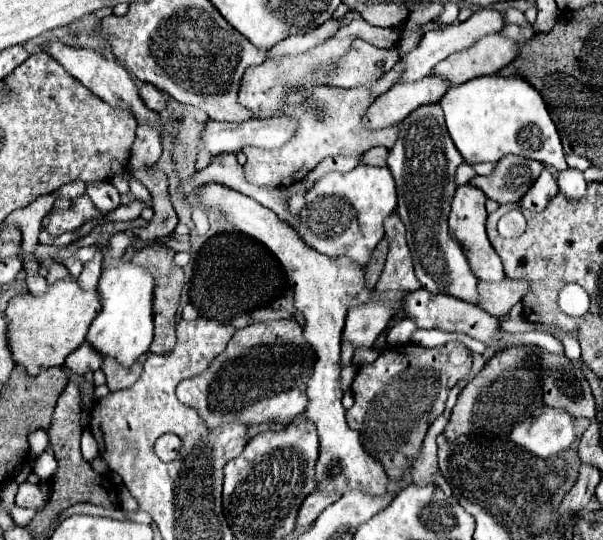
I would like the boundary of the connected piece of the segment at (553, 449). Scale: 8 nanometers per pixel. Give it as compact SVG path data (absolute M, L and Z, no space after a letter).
M546 405L528 421L518 423L510 437L514 445L522 447L534 457L548 459L560 451L566 451L576 435L572 431L572 417L562 409Z

